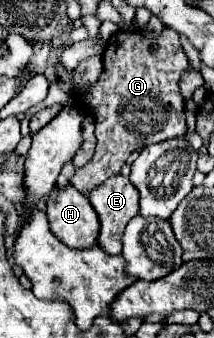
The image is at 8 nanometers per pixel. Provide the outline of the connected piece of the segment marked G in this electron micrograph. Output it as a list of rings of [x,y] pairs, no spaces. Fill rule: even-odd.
[[[170,28],[162,32],[154,52],[148,50],[148,40],[140,32],[120,30],[110,36],[102,56],[102,76],[98,76],[98,84],[90,88],[90,96],[84,98],[84,106],[94,112],[98,144],[94,158],[86,166],[76,168],[70,180],[76,190],[88,196],[98,184],[120,174],[126,158],[140,146],[186,134],[184,98],[178,82],[188,64],[180,46],[180,36]]]

